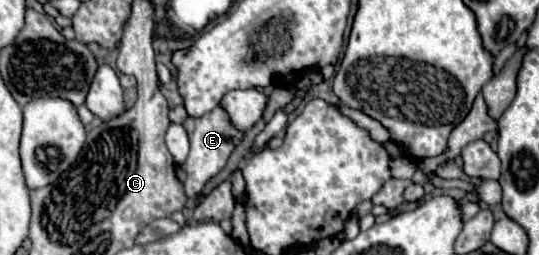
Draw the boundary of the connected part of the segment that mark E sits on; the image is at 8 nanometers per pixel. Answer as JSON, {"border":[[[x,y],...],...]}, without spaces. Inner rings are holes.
{"border":[[[217,106],[215,110],[203,114],[203,118],[191,118],[189,116],[183,122],[183,128],[187,130],[189,142],[191,142],[191,152],[189,152],[189,156],[187,156],[185,164],[183,164],[183,168],[187,172],[187,178],[185,178],[183,184],[185,184],[185,194],[189,198],[195,198],[195,196],[201,194],[207,180],[223,170],[223,166],[227,164],[227,158],[231,156],[235,146],[243,140],[243,132],[237,130],[231,124],[231,118],[227,118],[227,112],[221,106]]]}

